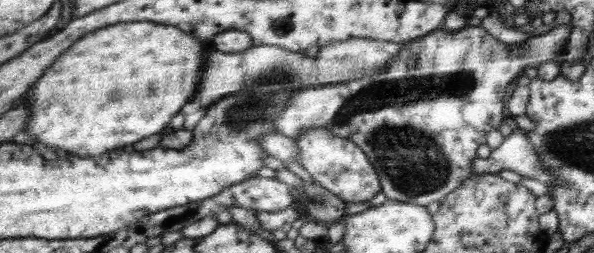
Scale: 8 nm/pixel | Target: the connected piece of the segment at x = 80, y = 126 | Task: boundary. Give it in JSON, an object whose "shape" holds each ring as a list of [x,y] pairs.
{"shape":[[[121,22],[96,30],[62,54],[44,78],[23,97],[30,101],[28,107],[32,107],[32,118],[24,131],[32,134],[36,142],[60,146],[64,152],[70,150],[82,157],[100,157],[160,134],[196,94],[211,49],[211,39],[200,41],[182,27],[166,23]]]}

